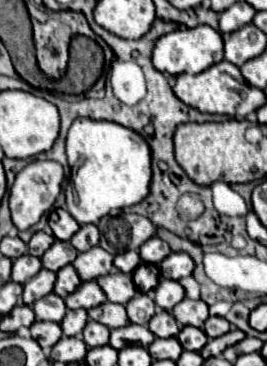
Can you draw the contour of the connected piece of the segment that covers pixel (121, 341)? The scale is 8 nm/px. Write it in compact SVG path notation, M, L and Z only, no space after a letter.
M129 324L129 326L123 326L123 328L113 328L111 330L109 346L113 346L115 350L121 350L129 344L147 348L153 340L155 340L155 336L149 332L149 328L139 326L139 324Z

